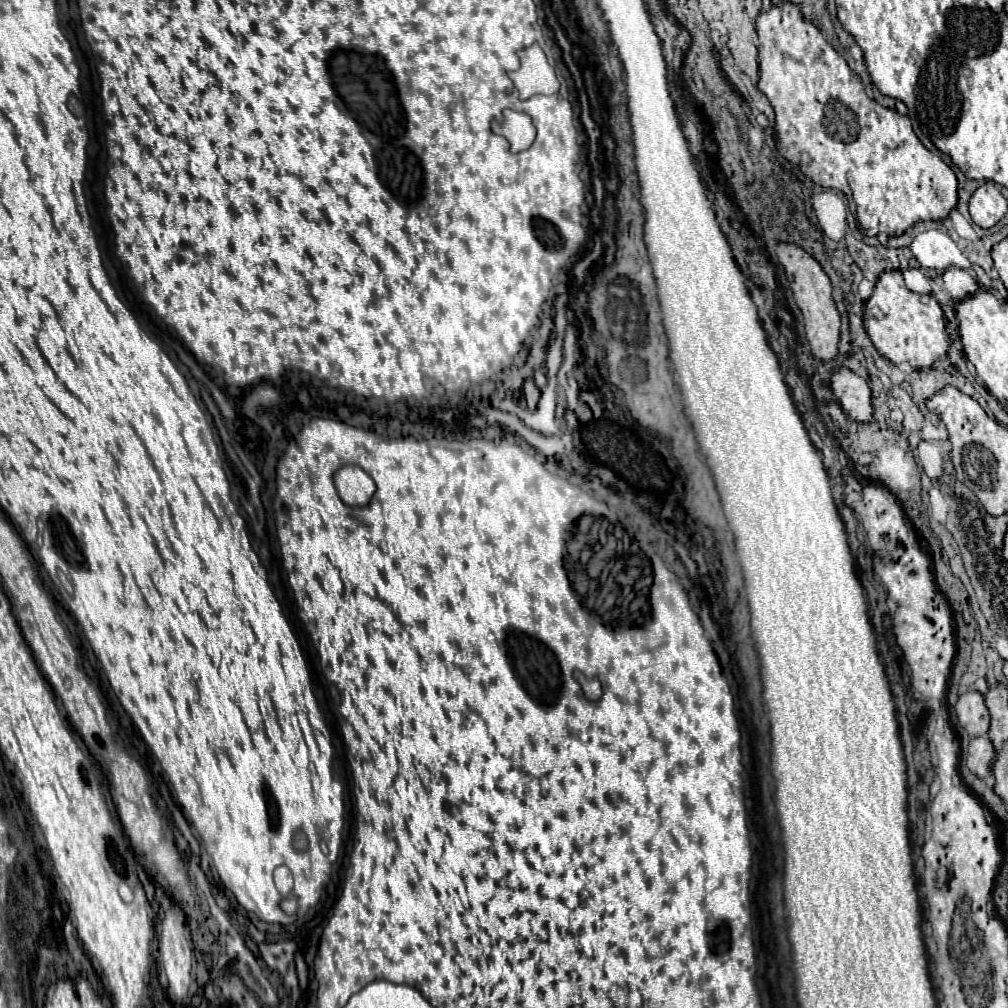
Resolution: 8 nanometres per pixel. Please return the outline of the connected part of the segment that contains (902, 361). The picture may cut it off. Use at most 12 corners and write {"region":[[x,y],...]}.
{"region":[[883,272],[863,302],[881,356],[929,370],[947,354],[945,316],[931,294]]}

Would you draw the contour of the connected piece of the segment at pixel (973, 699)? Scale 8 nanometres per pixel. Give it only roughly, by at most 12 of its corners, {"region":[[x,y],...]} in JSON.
{"region":[[977,690],[961,694],[955,710],[971,738],[987,734],[989,710]]}

